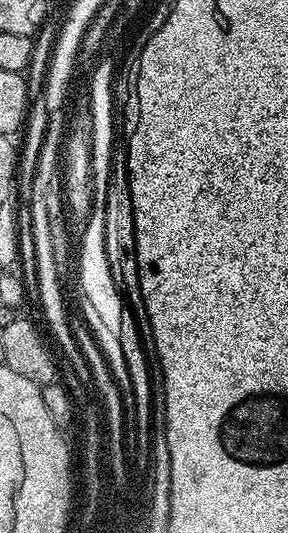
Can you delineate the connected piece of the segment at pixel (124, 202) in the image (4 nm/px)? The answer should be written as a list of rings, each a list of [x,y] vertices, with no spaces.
[[[123,142],[114,145],[114,152],[111,156],[108,198],[104,214],[105,254],[109,258],[111,273],[115,275],[115,282],[119,285],[122,295],[125,297],[126,307],[131,315],[134,316],[135,325],[139,327],[139,336],[143,340],[144,350],[148,354],[154,353],[153,330],[149,326],[149,314],[145,310],[145,302],[141,298],[141,286],[139,285],[137,254],[135,253],[135,231],[133,230],[133,202],[131,201],[129,182],[127,181],[127,146]]]

